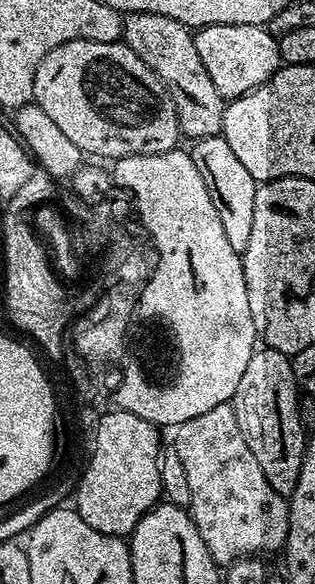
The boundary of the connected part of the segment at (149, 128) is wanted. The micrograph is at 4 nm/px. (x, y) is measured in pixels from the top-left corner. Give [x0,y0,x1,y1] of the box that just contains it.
[33,40,182,162]

